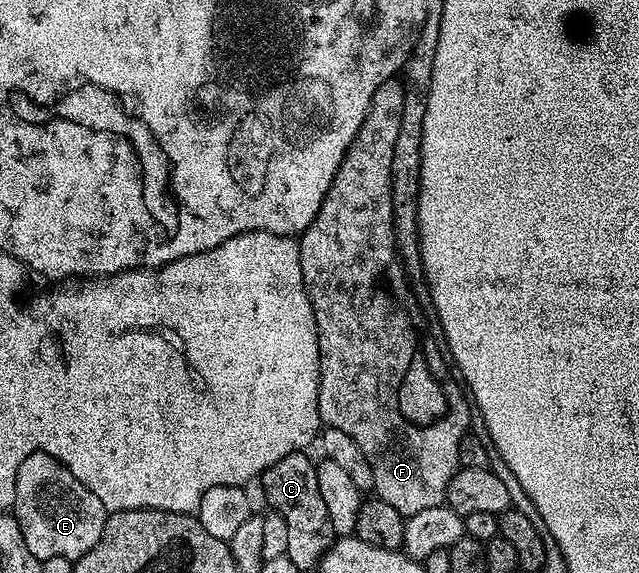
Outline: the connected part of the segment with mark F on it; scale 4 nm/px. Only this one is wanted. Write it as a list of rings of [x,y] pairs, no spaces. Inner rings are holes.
[[[396,78],[381,82],[381,86],[377,88],[377,94],[373,94],[365,122],[361,122],[361,130],[357,130],[357,138],[353,138],[353,142],[333,178],[333,186],[329,186],[329,190],[321,202],[321,210],[317,210],[313,222],[298,237],[298,241],[303,290],[307,293],[311,303],[319,335],[319,419],[326,427],[341,428],[351,435],[353,442],[357,442],[361,454],[365,454],[365,458],[373,470],[374,495],[388,503],[389,506],[393,506],[394,510],[399,511],[406,518],[417,514],[417,510],[429,510],[429,506],[437,506],[446,501],[449,482],[453,478],[453,474],[460,469],[459,447],[462,440],[469,435],[470,428],[467,427],[471,424],[473,408],[469,403],[469,396],[464,385],[457,379],[456,373],[449,367],[448,361],[446,359],[444,359],[445,361],[438,360],[440,345],[437,340],[437,345],[435,345],[434,338],[427,333],[423,312],[419,309],[418,302],[415,301],[415,292],[411,289],[410,282],[407,281],[406,270],[403,269],[404,257],[400,255],[399,247],[395,245],[393,150],[397,147],[397,133],[401,130],[401,114],[404,110],[405,89],[402,79]]]

